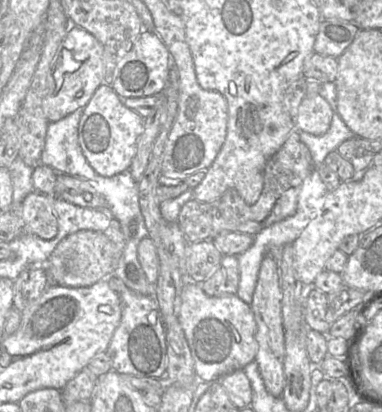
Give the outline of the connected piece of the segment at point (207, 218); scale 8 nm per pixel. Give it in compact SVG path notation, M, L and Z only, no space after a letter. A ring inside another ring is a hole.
M294 129L282 147L268 160L264 169L263 189L254 205L248 205L235 189L229 189L218 199L207 203L192 198L183 205L178 225L188 244L213 240L223 232L256 235L273 223L294 215L301 185L313 169L310 150Z

